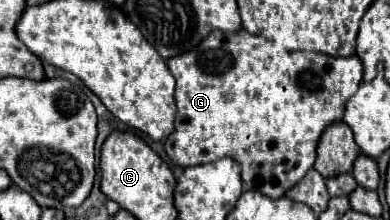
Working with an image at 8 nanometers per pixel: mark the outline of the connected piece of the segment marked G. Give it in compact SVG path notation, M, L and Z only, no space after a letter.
M213 30L203 42L199 42L199 46L195 46L195 50L189 50L187 54L179 54L175 58L167 60L167 66L171 70L171 74L177 80L177 88L175 88L175 104L177 104L177 114L175 114L175 130L163 140L163 148L167 152L167 156L181 168L189 168L189 166L197 166L197 164L207 164L207 162L215 162L223 156L235 158L241 166L241 178L243 178L243 190L257 190L269 198L281 198L285 190L289 190L293 184L299 182L299 178L305 176L305 172L313 166L315 162L315 150L317 150L317 140L321 136L321 132L327 128L327 124L341 120L343 112L345 112L345 100L355 94L355 90L359 88L361 80L363 80L363 66L361 60L357 56L349 56L349 58L335 58L335 56L327 56L327 54L315 54L315 52L289 52L281 46L275 46L273 42L261 38L261 36L253 36L245 30L237 30L235 34L227 34L223 30Z

